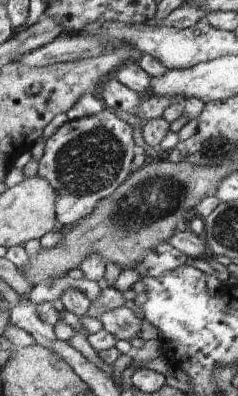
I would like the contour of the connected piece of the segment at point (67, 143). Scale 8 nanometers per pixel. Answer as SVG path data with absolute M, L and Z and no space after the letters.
M103 107L98 113L65 121L45 142L45 148L40 159L39 175L47 178L51 186L57 190L57 220L62 229L68 229L79 224L85 217L91 216L104 198L123 185L128 176L135 171L135 139L137 132L133 126L123 122L115 111Z

